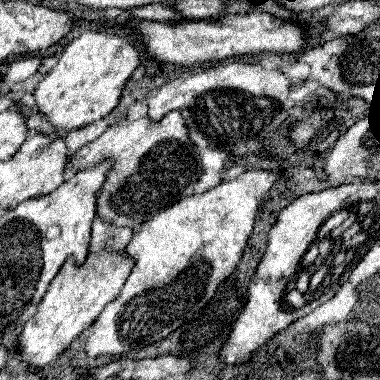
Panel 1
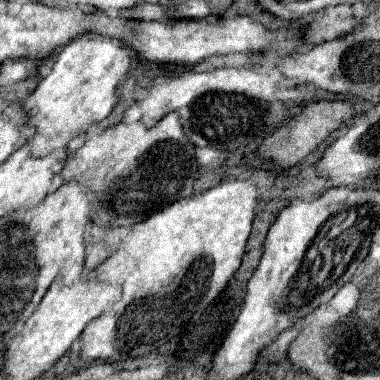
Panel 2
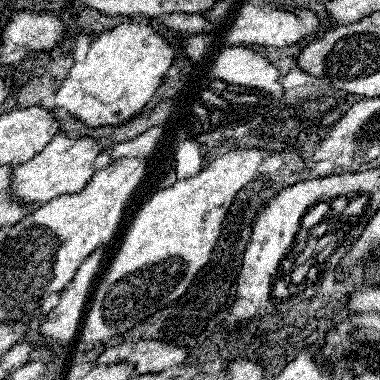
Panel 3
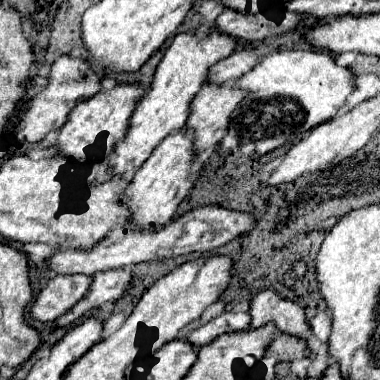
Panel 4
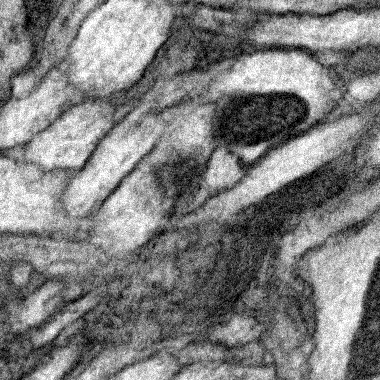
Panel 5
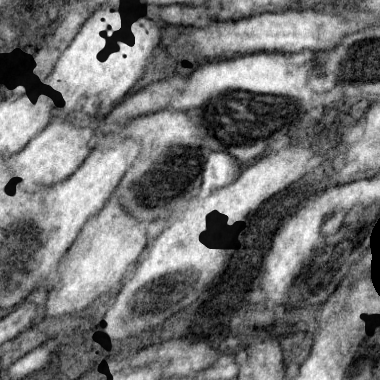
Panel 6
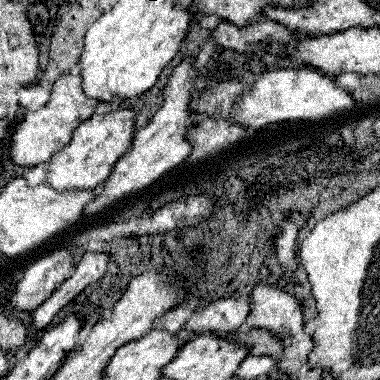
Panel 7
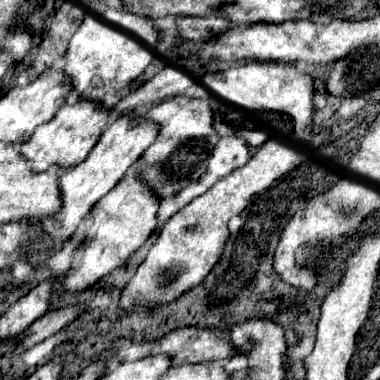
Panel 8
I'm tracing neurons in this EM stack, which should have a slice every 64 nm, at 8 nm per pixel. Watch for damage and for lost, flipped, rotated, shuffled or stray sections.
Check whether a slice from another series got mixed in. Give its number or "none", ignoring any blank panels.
none

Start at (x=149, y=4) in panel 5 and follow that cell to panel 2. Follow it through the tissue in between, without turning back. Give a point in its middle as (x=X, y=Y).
(x=81, y=90)

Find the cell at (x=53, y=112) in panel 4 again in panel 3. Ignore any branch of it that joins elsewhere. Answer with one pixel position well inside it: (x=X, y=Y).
(x=14, y=140)

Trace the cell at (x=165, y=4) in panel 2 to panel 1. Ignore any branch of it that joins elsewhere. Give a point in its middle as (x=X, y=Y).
(x=194, y=2)

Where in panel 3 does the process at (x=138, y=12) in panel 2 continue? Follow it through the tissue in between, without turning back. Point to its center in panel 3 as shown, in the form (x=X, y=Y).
(x=194, y=25)

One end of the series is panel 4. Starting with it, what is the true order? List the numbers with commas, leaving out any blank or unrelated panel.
4, 7, 5, 8, 6, 3, 1, 2

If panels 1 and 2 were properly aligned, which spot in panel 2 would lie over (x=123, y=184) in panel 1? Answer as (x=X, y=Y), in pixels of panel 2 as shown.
(x=123, y=184)

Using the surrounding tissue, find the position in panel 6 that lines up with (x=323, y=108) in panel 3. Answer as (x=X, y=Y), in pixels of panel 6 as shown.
(x=339, y=115)

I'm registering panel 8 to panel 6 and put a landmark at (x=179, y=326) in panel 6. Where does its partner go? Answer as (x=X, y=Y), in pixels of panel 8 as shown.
(x=183, y=318)

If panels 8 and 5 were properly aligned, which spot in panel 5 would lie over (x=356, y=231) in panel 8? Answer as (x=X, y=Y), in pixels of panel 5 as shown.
(x=351, y=242)

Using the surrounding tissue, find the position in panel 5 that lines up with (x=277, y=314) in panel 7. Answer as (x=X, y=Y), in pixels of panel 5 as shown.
(x=283, y=325)

